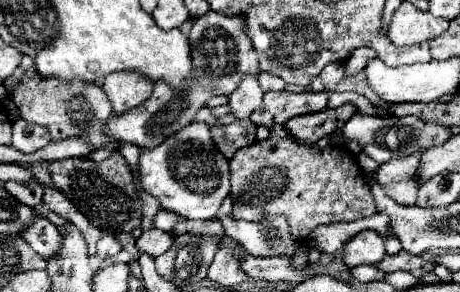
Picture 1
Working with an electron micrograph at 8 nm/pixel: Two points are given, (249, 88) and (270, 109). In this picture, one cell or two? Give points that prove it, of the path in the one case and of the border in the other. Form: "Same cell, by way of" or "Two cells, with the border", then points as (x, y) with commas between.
Two cells, with the border (250, 119), (251, 114), (254, 114), (255, 110), (258, 110), (259, 106), (261, 106), (262, 97), (264, 93)

